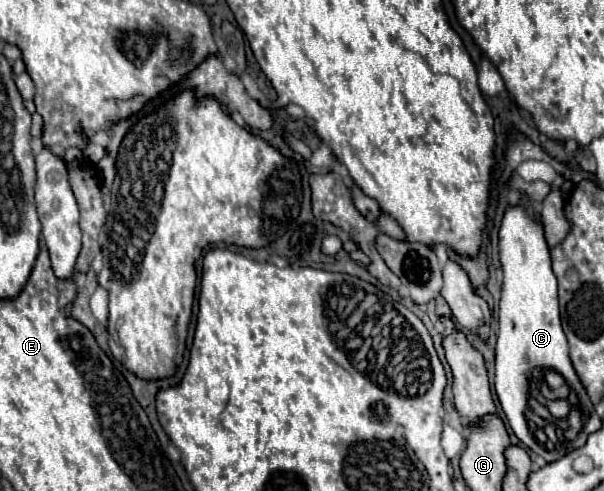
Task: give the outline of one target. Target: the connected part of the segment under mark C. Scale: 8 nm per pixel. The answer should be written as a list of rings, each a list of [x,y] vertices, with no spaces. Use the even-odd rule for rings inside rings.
[[[514,206],[504,214],[500,226],[500,262],[504,272],[502,298],[500,298],[500,326],[496,342],[496,394],[500,398],[502,410],[508,418],[508,424],[516,438],[542,456],[546,462],[558,460],[564,452],[548,452],[542,444],[536,442],[534,434],[528,428],[526,412],[530,410],[530,386],[536,376],[546,376],[548,370],[554,370],[564,376],[566,384],[578,394],[588,396],[580,384],[572,362],[568,358],[568,340],[560,324],[558,312],[558,294],[556,294],[556,276],[550,266],[550,252],[544,240],[540,222],[528,220],[522,206]]]

